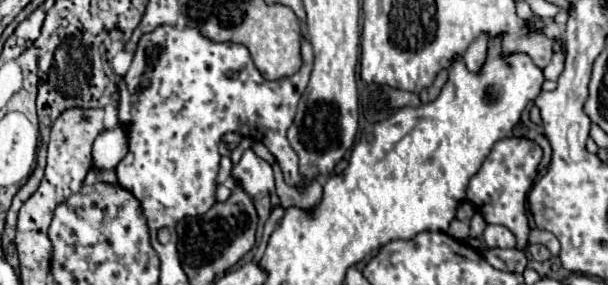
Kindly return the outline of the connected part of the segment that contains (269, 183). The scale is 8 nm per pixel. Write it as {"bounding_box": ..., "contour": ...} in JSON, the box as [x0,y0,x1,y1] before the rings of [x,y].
{"bounding_box":[232,150,274,196],"contour":[[[246,150],[242,154],[240,162],[232,168],[232,176],[240,180],[240,184],[250,196],[268,194],[274,190],[272,166],[266,160],[258,158],[252,150]]]}

